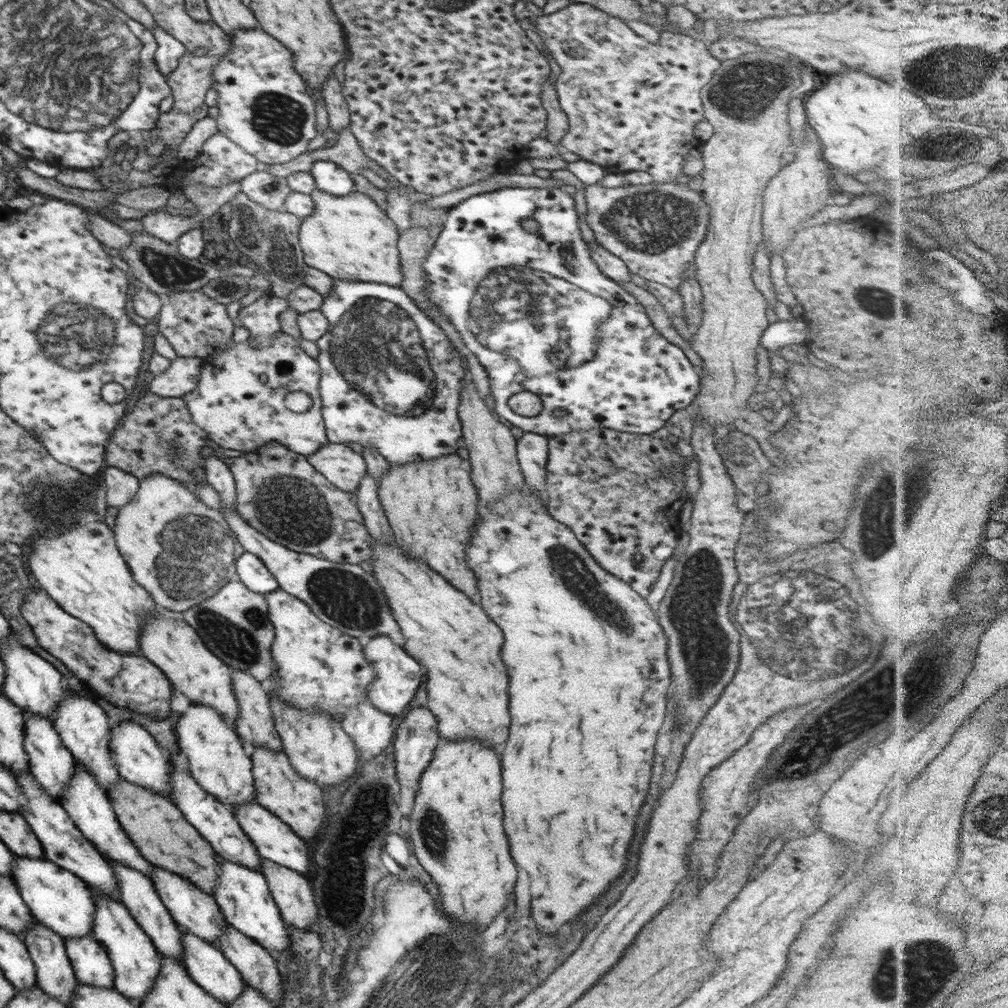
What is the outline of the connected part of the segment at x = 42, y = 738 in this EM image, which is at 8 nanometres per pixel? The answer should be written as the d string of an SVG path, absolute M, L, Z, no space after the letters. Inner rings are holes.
M26 714L23 727L24 748L30 760L29 771L36 777L47 795L53 796L55 801L60 802L77 765L74 755L63 745L50 719L40 715Z

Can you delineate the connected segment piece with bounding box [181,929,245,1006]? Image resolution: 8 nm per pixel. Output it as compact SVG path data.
M184 929L181 934L181 944L183 944L183 962L187 974L210 996L218 999L224 1006L230 1006L242 992L244 992L243 979L240 972L217 949L212 943L206 942L203 938L192 934Z

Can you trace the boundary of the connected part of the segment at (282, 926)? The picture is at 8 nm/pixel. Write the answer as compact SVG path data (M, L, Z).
M218 856L218 878L213 890L213 897L220 907L225 921L230 923L242 934L255 940L260 946L270 952L272 956L282 952L291 954L288 943L288 924L280 917L278 905L272 898L265 876L260 871L227 861Z

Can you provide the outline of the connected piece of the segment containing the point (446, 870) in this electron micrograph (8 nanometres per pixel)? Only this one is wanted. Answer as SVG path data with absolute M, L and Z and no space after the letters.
M476 740L444 742L419 778L414 810L408 819L414 856L440 886L444 910L458 922L472 926L488 927L493 922L492 916L508 906L518 878L502 828L500 794L504 788L496 756L490 746Z

